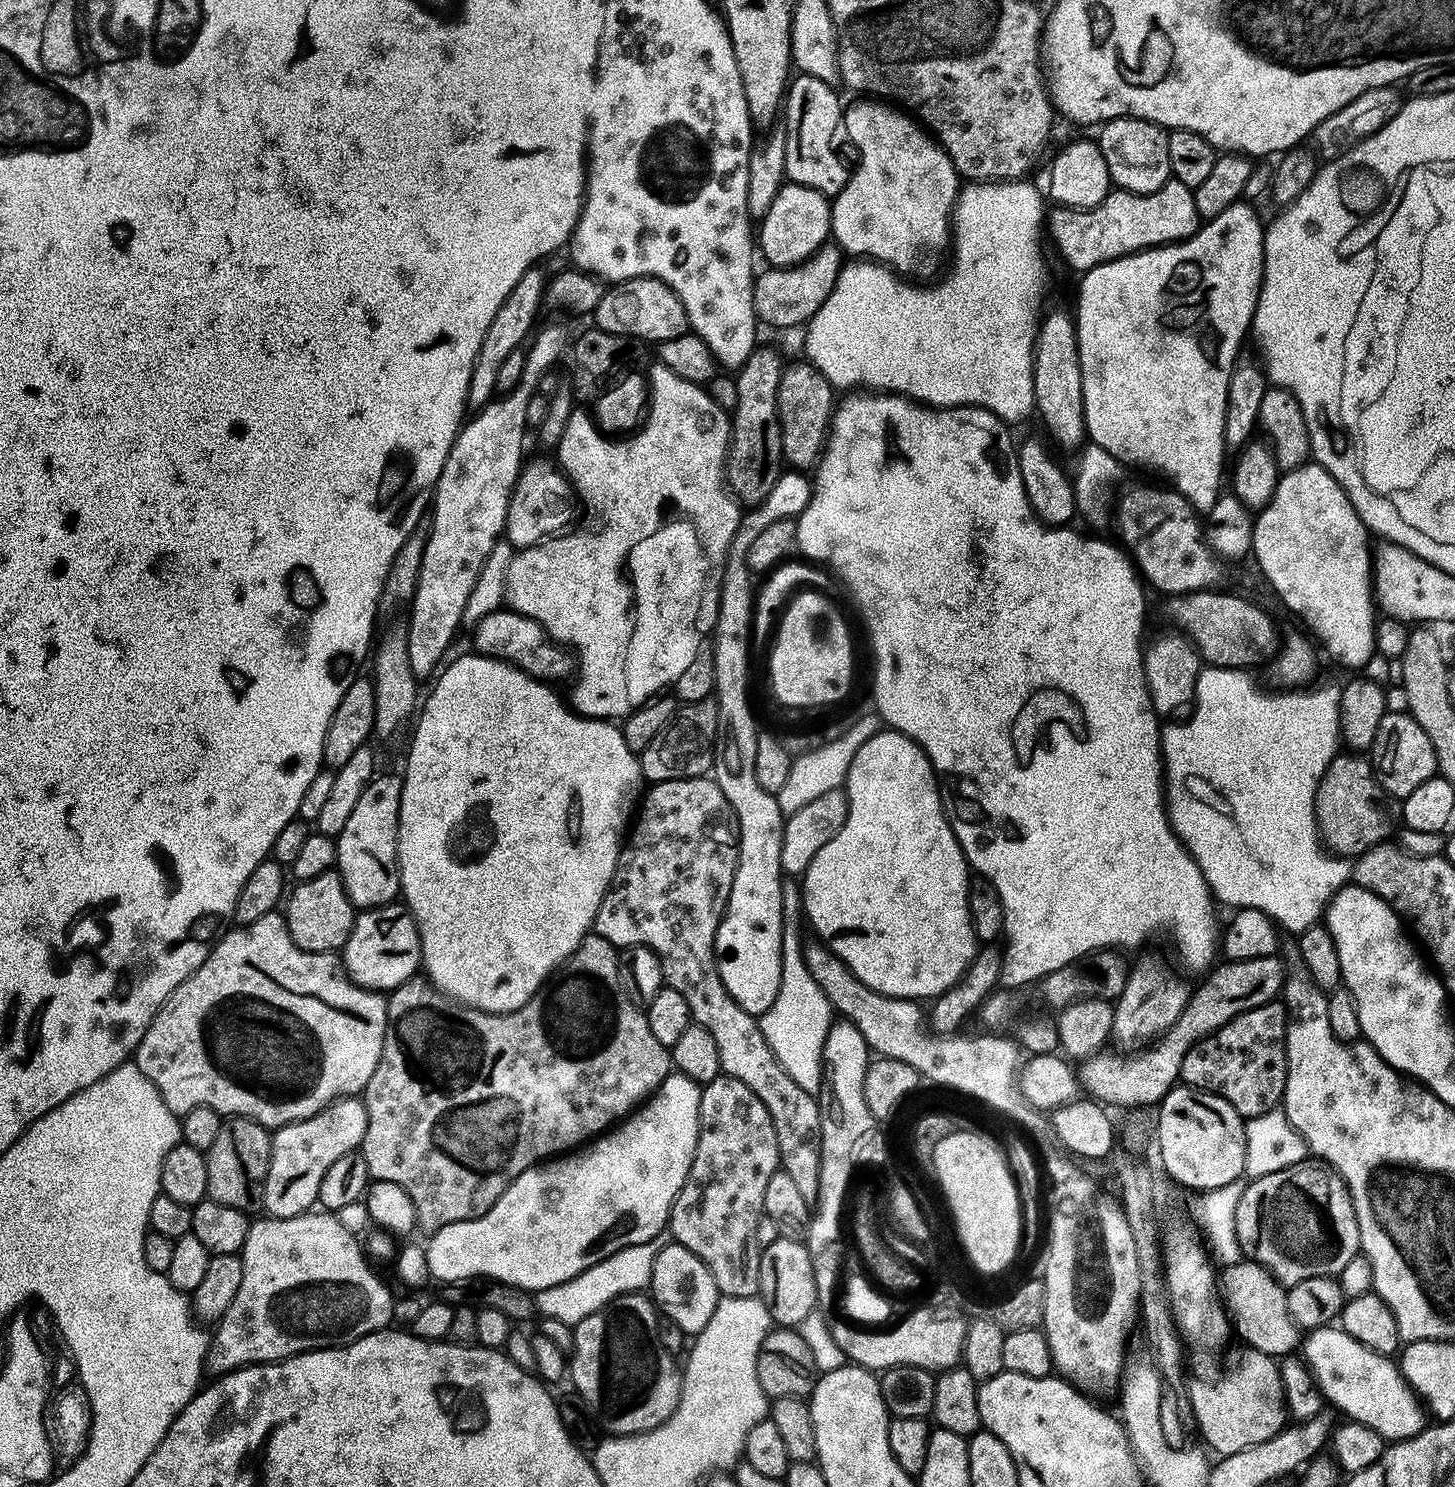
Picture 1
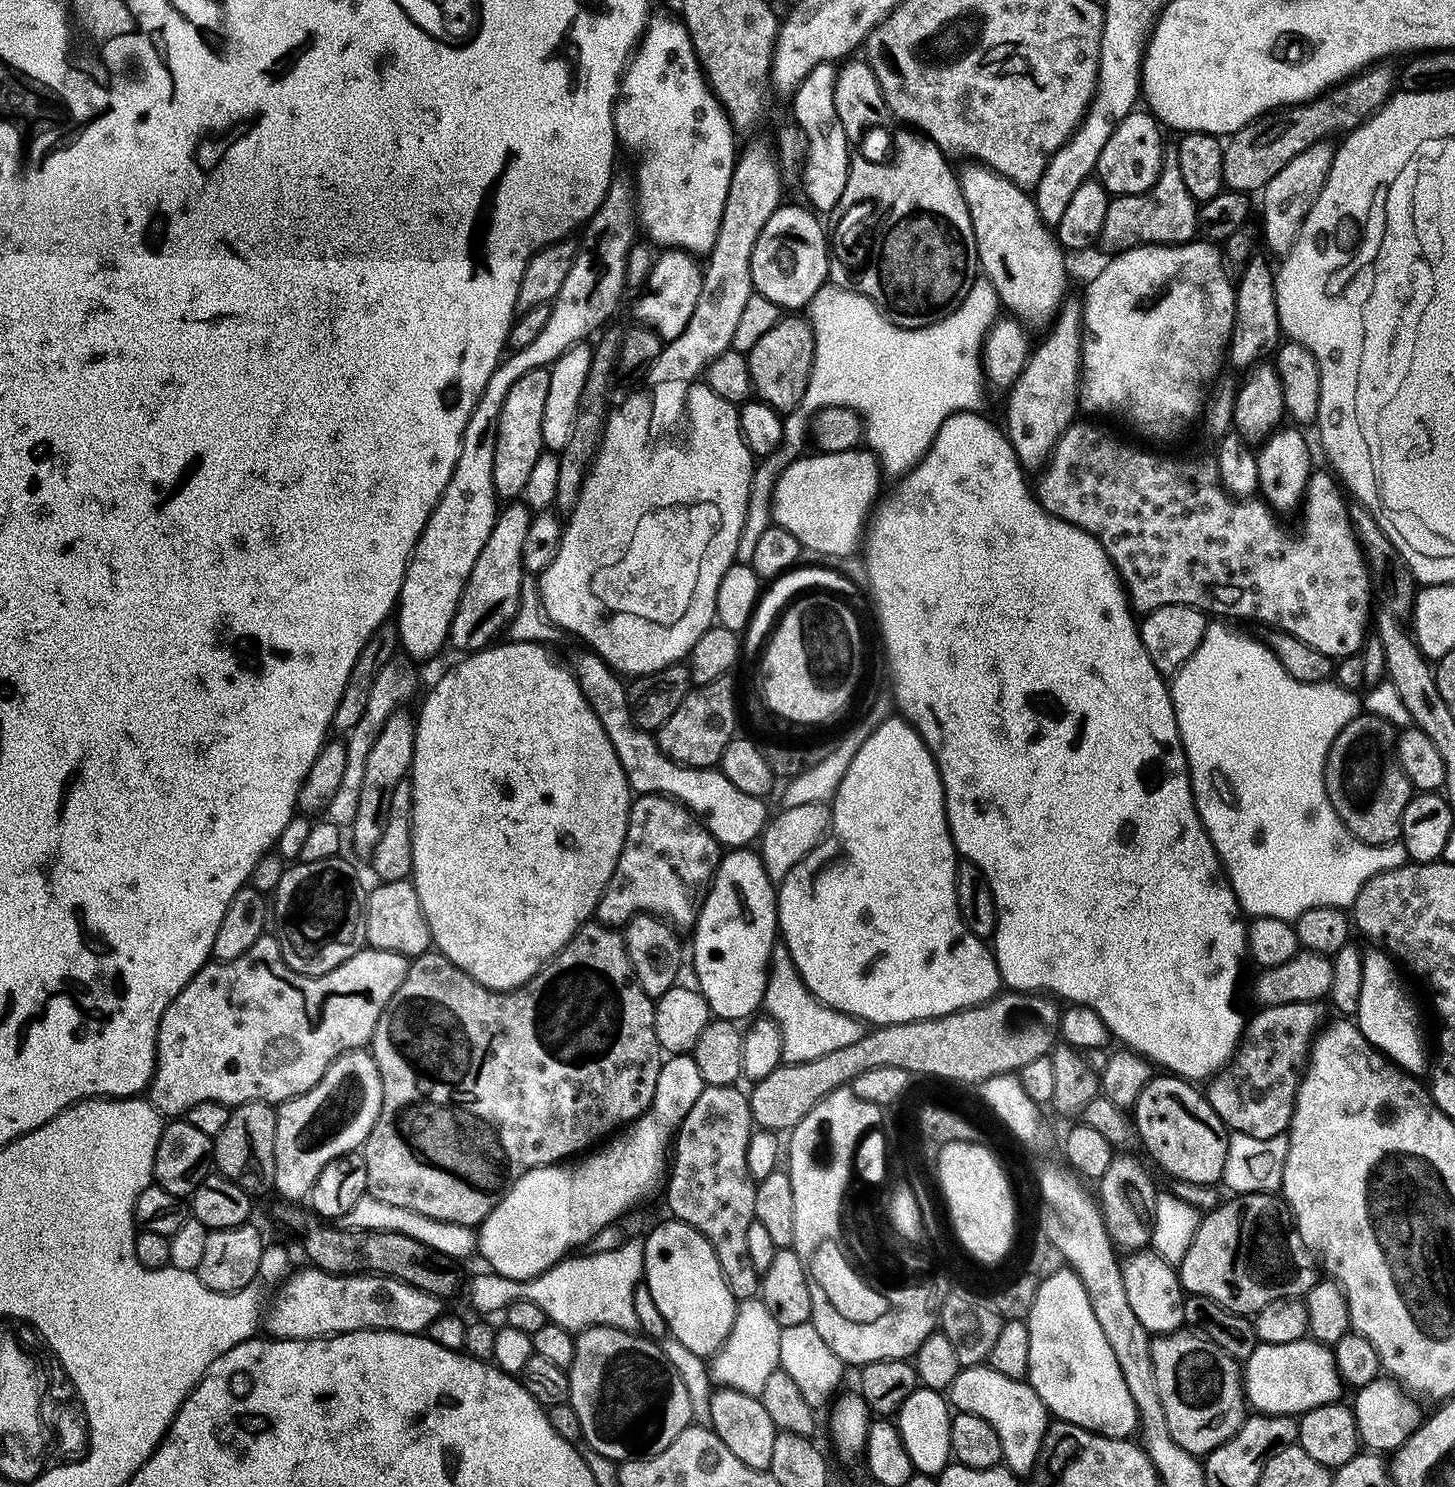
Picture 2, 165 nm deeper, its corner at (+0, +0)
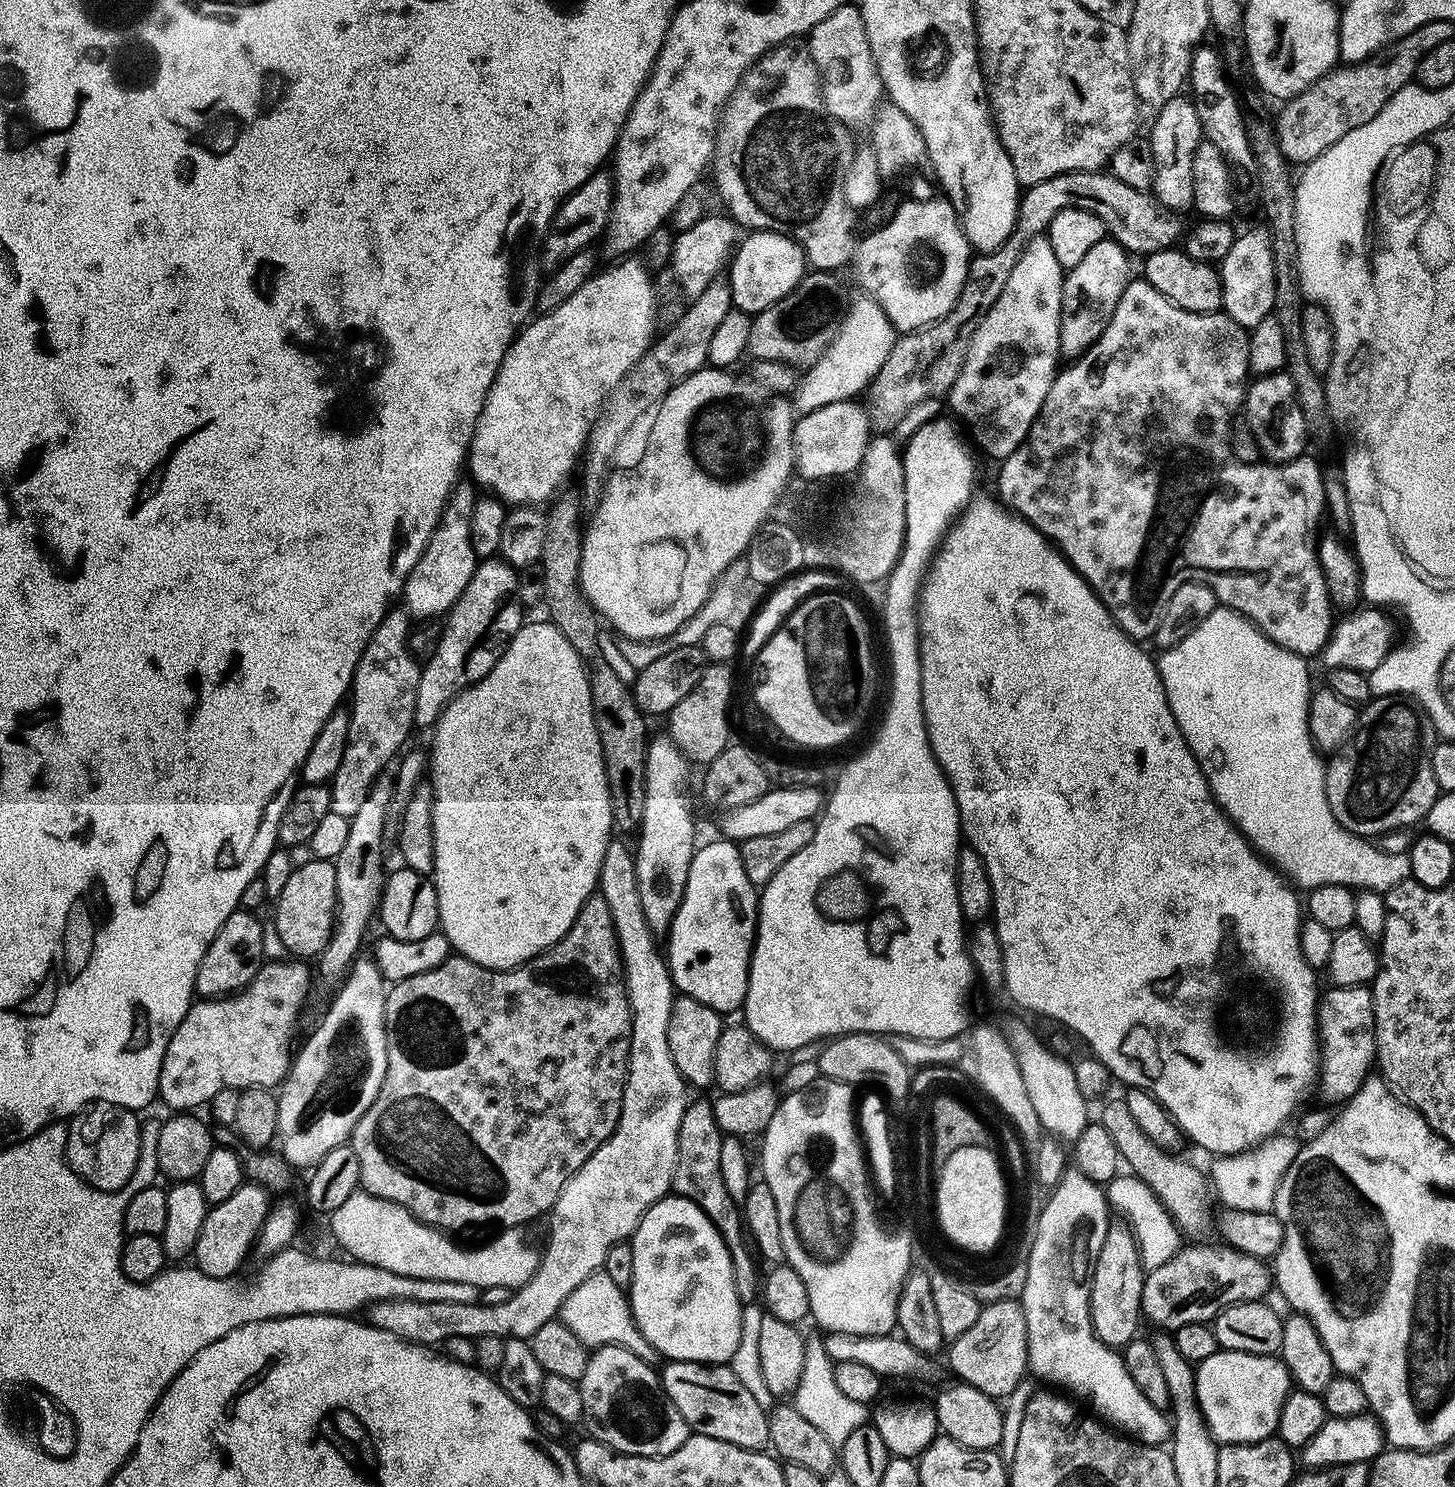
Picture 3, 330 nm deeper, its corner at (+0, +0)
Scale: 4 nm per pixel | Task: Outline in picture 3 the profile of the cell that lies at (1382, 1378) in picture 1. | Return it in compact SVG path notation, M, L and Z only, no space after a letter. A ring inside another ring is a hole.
M1218 1350L1195 1365L1200 1414L1213 1440L1221 1445L1253 1444L1277 1431L1284 1399L1293 1391L1292 1375L1279 1355L1259 1356Z

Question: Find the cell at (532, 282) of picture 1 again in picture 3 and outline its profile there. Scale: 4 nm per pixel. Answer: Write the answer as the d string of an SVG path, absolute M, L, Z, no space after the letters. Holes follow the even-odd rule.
M598 170L586 178L582 186L575 188L560 204L555 218L552 220L542 241L542 251L538 260L548 270L555 270L562 262L566 262L574 254L585 251L591 240L599 241L607 229L608 219L612 213L612 201L616 194L616 181L611 171Z

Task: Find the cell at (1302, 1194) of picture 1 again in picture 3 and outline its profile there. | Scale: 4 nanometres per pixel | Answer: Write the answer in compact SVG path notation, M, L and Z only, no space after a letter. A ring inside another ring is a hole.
M1188 1242L1181 1246L1174 1255L1162 1266L1151 1269L1145 1275L1142 1286L1140 1311L1145 1321L1156 1327L1156 1330L1175 1330L1191 1324L1208 1324L1215 1320L1217 1314L1234 1306L1238 1302L1264 1300L1267 1297L1268 1287L1274 1284L1273 1277L1264 1267L1265 1261L1257 1256L1240 1252L1237 1248L1229 1248L1223 1243L1204 1244L1208 1242Z

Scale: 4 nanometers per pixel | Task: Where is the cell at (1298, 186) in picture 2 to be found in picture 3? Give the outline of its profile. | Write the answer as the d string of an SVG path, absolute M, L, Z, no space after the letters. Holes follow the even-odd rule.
M1267 227L1252 228L1248 233L1241 235L1230 246L1230 254L1221 260L1218 265L1221 280L1221 298L1223 311L1227 312L1234 322L1243 328L1252 329L1262 322L1262 318L1273 315L1276 304L1274 254L1272 253L1272 239Z

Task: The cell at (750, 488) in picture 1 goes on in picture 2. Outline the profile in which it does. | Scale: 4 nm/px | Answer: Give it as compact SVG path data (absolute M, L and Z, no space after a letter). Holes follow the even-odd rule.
M800 314L781 315L779 322L766 330L746 353L755 399L768 404L779 414L797 411L812 373L815 345L811 320Z

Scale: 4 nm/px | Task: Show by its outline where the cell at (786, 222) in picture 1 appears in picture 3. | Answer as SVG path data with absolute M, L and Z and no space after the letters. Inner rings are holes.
M756 230L748 234L745 240L743 237L739 241L727 272L726 279L732 291L733 309L755 314L777 304L800 285L806 275L804 248L792 237L785 236L783 231Z

